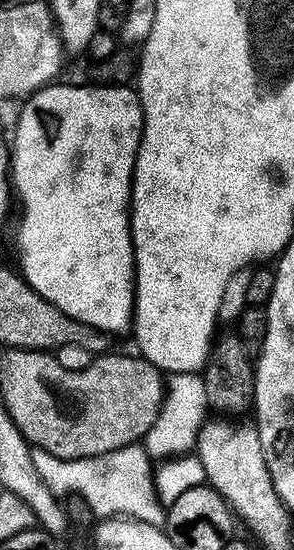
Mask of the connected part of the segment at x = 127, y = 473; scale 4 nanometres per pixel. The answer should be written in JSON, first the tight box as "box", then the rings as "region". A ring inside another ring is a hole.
{"box":[31,443,167,526],"region":[[[139,443],[123,446],[94,457],[62,458],[45,450],[31,451],[32,464],[40,479],[51,488],[56,497],[76,492],[86,500],[89,510],[97,519],[110,517],[132,517],[136,521],[151,526],[163,525],[167,511],[159,499],[155,488],[155,479],[147,449]]]}

